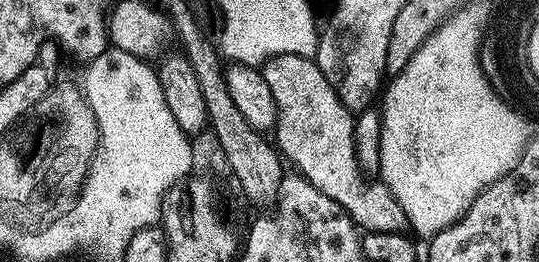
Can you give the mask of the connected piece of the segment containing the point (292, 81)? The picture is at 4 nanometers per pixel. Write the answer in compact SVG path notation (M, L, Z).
M280 54L263 67L266 84L270 84L270 92L274 92L279 125L285 126L284 135L278 141L279 153L289 163L292 161L296 165L293 167L306 181L314 184L318 192L326 192L330 200L338 202L361 231L405 233L409 224L406 212L402 212L402 204L394 200L390 188L383 180L367 182L363 178L365 175L356 158L355 145L348 144L341 158L312 158L312 138L319 134L332 134L336 126L340 126L341 136L348 140L352 137L354 127L353 111L344 107L342 100L336 95L336 89L330 84L327 73L312 74L312 64L312 58Z

